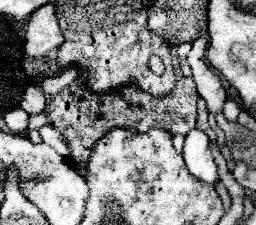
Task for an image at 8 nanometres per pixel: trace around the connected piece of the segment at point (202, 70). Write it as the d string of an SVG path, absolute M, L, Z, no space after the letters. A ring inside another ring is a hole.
M199 37L193 41L193 49L187 55L187 63L193 71L193 79L197 83L199 95L207 101L209 113L217 115L223 111L225 103L225 89L221 85L219 75L207 61L207 37Z

